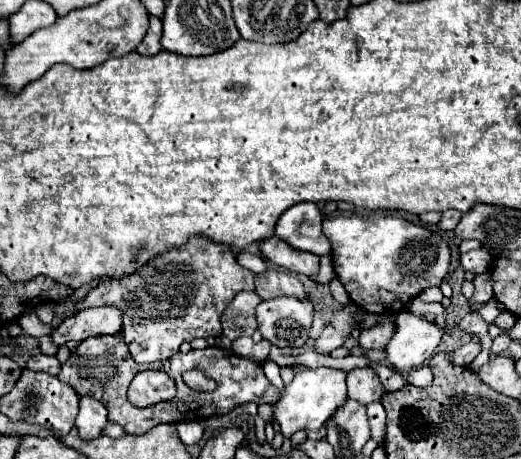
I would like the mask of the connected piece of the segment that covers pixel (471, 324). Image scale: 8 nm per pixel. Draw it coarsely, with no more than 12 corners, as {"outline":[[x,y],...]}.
{"outline":[[477,312],[463,316],[459,326],[469,334],[487,336],[487,322]]}

